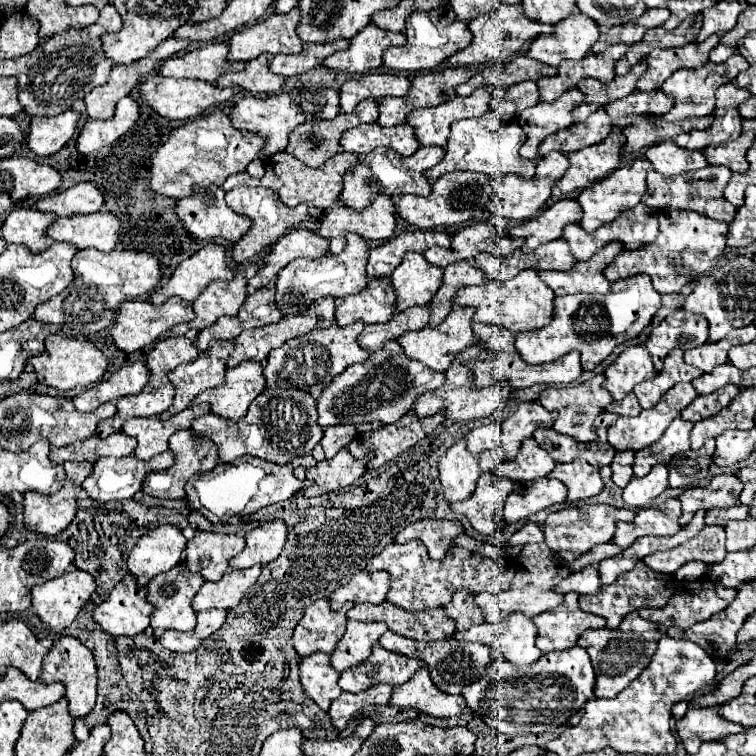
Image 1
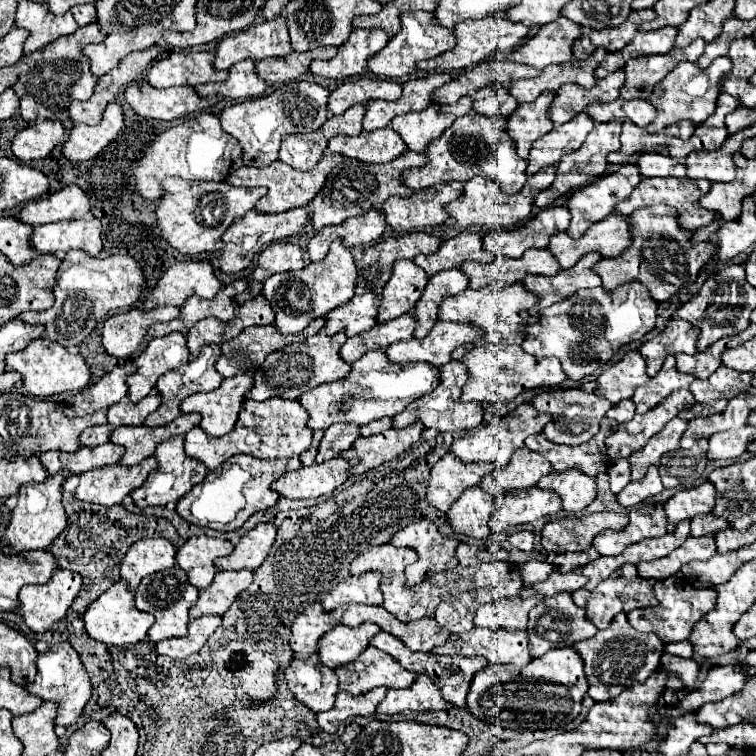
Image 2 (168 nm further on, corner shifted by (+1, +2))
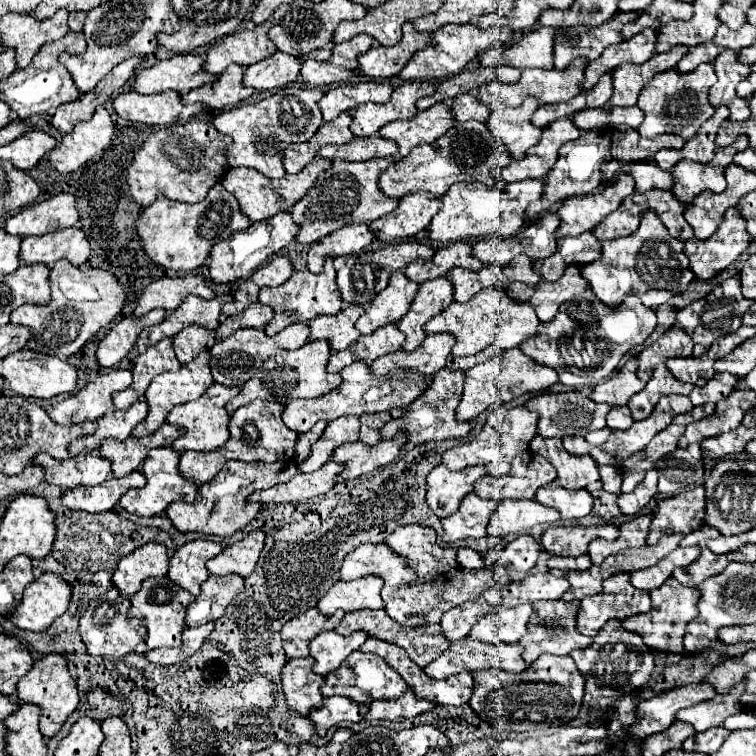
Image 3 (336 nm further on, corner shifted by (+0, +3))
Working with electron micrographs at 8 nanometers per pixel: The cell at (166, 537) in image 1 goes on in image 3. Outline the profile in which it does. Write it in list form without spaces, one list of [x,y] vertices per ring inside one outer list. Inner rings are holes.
[[[147,543],[133,553],[125,555],[117,569],[113,571],[113,585],[119,589],[121,597],[131,597],[141,589],[147,577],[163,577],[169,569],[167,549],[159,543]]]

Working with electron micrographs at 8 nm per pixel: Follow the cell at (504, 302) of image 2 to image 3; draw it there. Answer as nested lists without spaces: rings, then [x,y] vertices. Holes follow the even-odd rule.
[[[491,287],[479,291],[469,303],[457,303],[453,301],[443,313],[433,317],[425,323],[425,333],[451,333],[455,337],[453,355],[465,357],[475,355],[489,347],[493,341],[501,341],[503,349],[517,347],[521,341],[535,336],[535,329],[539,325],[539,319],[531,305],[511,301],[503,291]]]

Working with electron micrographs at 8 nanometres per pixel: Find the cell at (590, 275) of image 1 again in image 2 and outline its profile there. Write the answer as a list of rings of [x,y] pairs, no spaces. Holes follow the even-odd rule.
[[[598,252],[586,254],[586,258],[580,258],[570,270],[560,270],[554,276],[542,276],[542,274],[528,274],[522,282],[528,290],[534,290],[542,296],[542,302],[538,304],[538,310],[528,310],[530,316],[538,316],[538,312],[554,302],[560,302],[562,298],[568,298],[580,288],[594,288],[600,286],[600,276],[592,270],[594,264],[598,264],[602,256]]]

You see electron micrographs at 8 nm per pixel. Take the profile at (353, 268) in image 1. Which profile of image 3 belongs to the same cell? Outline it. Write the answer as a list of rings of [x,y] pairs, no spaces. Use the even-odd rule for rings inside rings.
[[[327,257],[327,263],[321,273],[311,273],[311,271],[295,271],[283,285],[279,287],[263,287],[259,293],[261,305],[269,305],[275,313],[275,317],[265,325],[267,335],[277,335],[291,323],[307,323],[309,319],[317,315],[335,315],[341,309],[339,301],[339,289],[335,283],[335,267],[333,259]]]

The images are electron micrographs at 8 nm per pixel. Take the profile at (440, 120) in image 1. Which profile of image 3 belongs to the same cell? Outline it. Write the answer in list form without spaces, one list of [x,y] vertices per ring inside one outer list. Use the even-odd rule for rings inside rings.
[[[437,103],[427,111],[419,111],[411,121],[391,121],[379,129],[379,135],[391,139],[399,147],[399,155],[405,157],[419,143],[433,143],[453,125],[451,113],[445,103]]]

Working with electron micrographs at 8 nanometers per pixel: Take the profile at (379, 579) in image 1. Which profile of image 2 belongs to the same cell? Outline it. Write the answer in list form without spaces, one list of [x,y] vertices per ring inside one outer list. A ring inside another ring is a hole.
[[[364,572],[360,576],[350,576],[342,584],[338,584],[322,602],[324,610],[330,612],[340,604],[382,604],[380,592],[380,574],[378,572]]]

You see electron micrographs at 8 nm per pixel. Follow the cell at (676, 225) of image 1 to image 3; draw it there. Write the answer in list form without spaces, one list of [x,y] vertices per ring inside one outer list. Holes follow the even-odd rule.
[[[643,213],[641,225],[633,235],[603,241],[601,245],[601,257],[591,265],[585,265],[581,275],[591,285],[595,297],[607,307],[621,305],[625,295],[637,295],[643,305],[655,309],[667,303],[673,295],[683,293],[695,279],[695,275],[687,269],[683,243],[667,237],[667,229],[663,229],[663,223],[655,217],[655,213]]]

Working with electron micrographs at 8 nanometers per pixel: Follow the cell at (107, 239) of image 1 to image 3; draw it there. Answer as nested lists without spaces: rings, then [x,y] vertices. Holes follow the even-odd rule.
[[[79,227],[61,229],[59,233],[47,233],[47,237],[25,237],[21,241],[19,259],[25,265],[43,263],[51,267],[59,259],[69,259],[71,265],[83,265],[89,259],[87,237]]]

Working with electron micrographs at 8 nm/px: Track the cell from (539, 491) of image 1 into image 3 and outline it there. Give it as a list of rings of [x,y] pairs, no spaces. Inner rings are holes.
[[[502,499],[496,501],[497,509],[491,513],[487,533],[495,537],[523,535],[533,525],[559,521],[559,511],[539,505],[533,499]]]

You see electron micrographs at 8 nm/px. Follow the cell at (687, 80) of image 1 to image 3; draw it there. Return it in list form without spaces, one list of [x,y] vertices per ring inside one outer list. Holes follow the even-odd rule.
[[[711,63],[699,65],[697,71],[687,75],[681,75],[675,69],[655,75],[651,81],[647,81],[637,99],[637,107],[645,113],[645,119],[637,129],[639,135],[653,139],[663,133],[673,133],[681,135],[683,139],[691,139],[697,133],[697,129],[715,113],[715,109],[707,99],[707,93],[715,81],[717,77]]]

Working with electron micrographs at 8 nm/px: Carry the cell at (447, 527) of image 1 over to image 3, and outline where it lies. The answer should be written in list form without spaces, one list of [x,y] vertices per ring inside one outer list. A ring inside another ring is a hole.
[[[405,525],[395,529],[385,541],[397,555],[409,559],[407,565],[417,573],[417,581],[427,583],[457,567],[455,549],[439,547],[431,527]]]

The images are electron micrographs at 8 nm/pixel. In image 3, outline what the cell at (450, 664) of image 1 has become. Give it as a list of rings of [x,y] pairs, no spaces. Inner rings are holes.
[[[369,637],[369,639],[359,647],[359,651],[363,651],[363,653],[375,653],[375,655],[383,657],[385,663],[391,665],[391,667],[405,679],[405,683],[409,685],[409,689],[413,689],[413,693],[415,693],[417,699],[427,699],[427,701],[433,701],[433,703],[439,703],[439,705],[465,705],[465,703],[469,701],[471,693],[473,693],[473,675],[471,675],[471,673],[459,673],[459,675],[455,675],[455,677],[435,681],[435,679],[423,675],[423,669],[419,669],[419,667],[407,657],[407,653],[405,653],[403,649],[399,649],[397,645],[391,645],[391,643],[387,643],[387,641],[385,641],[385,643],[383,643],[383,641],[373,641],[373,637]]]

